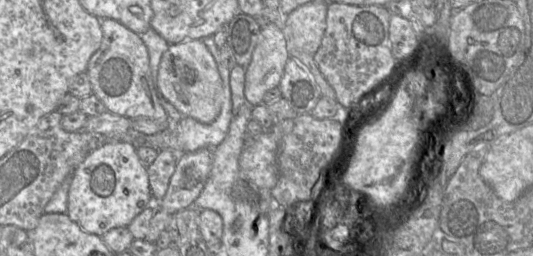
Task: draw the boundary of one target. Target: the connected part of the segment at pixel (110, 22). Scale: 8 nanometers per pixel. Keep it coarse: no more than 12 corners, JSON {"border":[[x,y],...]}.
{"border":[[101,19],[86,73],[107,111],[167,124],[142,34]]}

